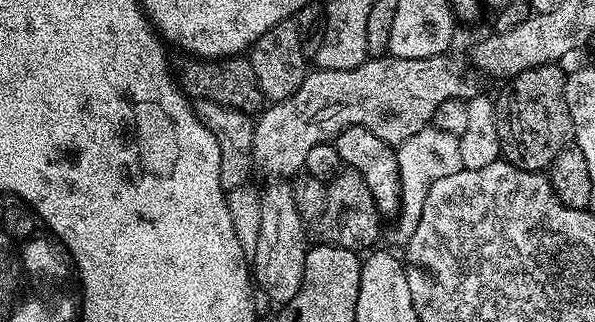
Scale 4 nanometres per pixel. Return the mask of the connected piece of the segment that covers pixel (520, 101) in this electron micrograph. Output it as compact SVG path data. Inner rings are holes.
M548 64L542 66L533 66L524 71L522 74L516 74L515 77L509 78L505 82L506 85L506 102L501 102L500 112L498 115L498 138L502 140L502 151L505 160L510 164L518 166L519 169L527 169L533 173L549 170L552 159L556 159L556 155L560 155L560 151L571 148L574 140L574 124L572 123L572 115L568 111L568 103L566 102L566 79L568 76L567 70L562 70L561 64Z

